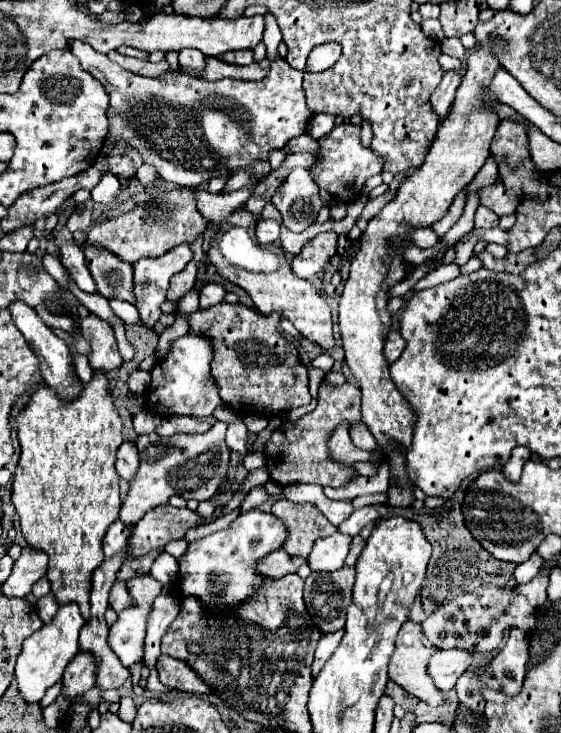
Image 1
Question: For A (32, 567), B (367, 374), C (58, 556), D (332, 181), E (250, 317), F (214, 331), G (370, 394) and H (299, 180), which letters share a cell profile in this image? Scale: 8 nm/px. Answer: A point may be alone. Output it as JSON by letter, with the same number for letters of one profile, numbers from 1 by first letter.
{"A":1,"B":2,"C":3,"D":4,"E":5,"F":5,"G":2,"H":6}

